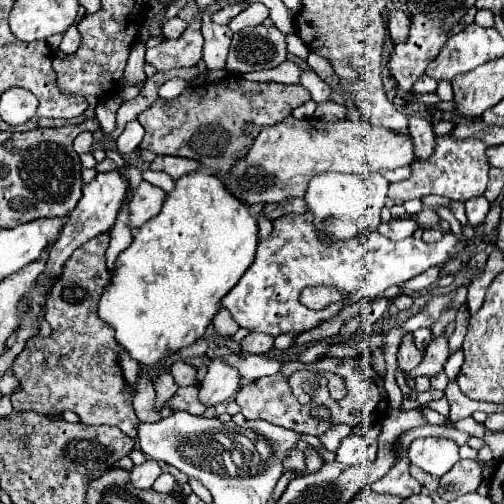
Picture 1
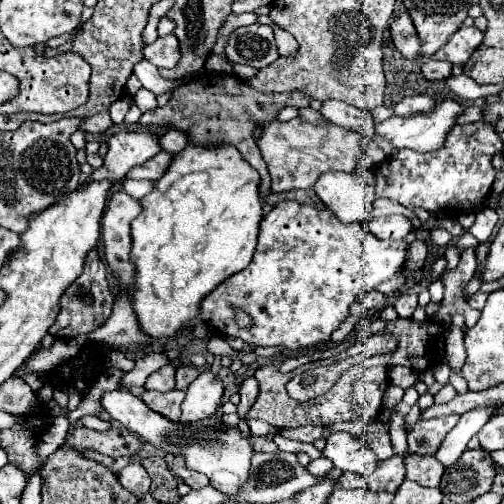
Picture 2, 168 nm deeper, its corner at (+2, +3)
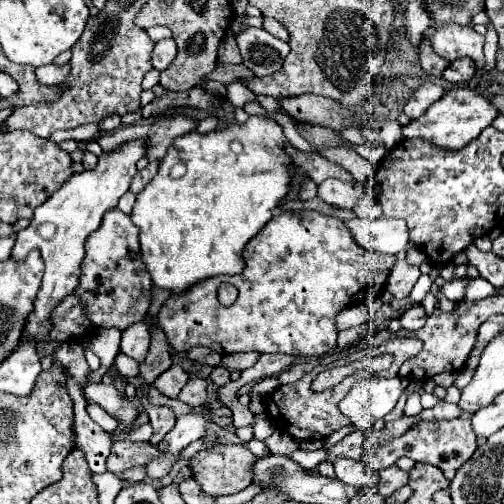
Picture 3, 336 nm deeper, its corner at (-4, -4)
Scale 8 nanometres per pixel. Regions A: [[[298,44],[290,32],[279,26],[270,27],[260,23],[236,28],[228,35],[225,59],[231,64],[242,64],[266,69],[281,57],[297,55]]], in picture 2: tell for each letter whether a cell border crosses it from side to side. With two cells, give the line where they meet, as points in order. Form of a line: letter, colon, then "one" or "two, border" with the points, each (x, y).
A: two, border (273, 28), (272, 31), (280, 57)

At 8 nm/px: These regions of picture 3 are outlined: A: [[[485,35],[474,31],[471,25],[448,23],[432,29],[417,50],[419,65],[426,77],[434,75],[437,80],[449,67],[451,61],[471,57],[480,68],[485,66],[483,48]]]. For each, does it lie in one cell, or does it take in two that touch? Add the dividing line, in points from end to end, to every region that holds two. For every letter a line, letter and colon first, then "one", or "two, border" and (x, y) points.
A: two, border (427, 35), (430, 47), (449, 62)

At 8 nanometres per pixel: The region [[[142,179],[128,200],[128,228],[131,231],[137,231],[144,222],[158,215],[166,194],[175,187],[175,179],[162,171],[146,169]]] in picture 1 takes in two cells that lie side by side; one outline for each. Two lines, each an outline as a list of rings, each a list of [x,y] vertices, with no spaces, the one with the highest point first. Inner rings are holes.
[[[146,169],[142,172],[142,179],[154,187],[159,187],[163,189],[164,193],[172,192],[175,187],[175,179],[171,179],[169,175],[163,173],[162,171],[152,171]]]
[[[142,180],[128,200],[128,228],[137,231],[144,222],[158,215],[166,194],[163,189]]]

